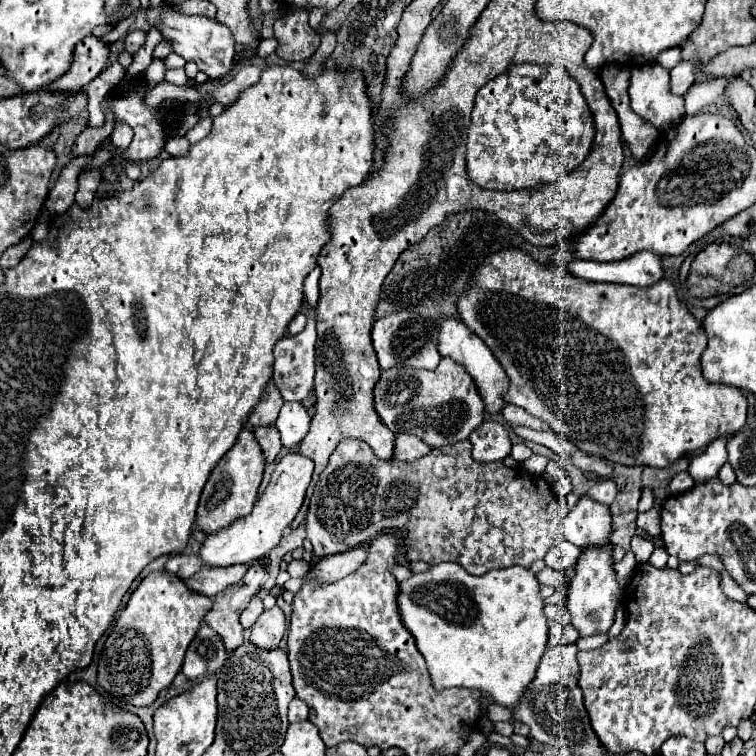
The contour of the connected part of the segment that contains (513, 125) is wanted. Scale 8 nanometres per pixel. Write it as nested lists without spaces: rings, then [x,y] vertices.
[[[510,66],[506,74],[478,90],[468,128],[468,176],[488,190],[520,190],[554,182],[582,164],[592,138],[592,112],[564,68]]]

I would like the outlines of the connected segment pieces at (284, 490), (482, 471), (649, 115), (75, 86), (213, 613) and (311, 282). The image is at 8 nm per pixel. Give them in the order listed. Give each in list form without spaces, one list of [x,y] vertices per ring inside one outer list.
[[[290,452],[284,458],[280,458],[280,462],[276,464],[272,472],[270,484],[264,490],[264,494],[256,500],[252,514],[242,520],[236,520],[232,528],[224,528],[222,532],[216,532],[214,536],[206,536],[198,552],[202,564],[210,568],[226,568],[234,564],[248,564],[262,556],[268,556],[270,550],[278,546],[284,528],[288,528],[294,516],[298,514],[304,502],[306,490],[312,482],[312,472],[314,472],[314,462],[302,454]]]
[[[346,438],[338,444],[336,452],[330,456],[330,462],[328,462],[326,470],[320,474],[320,478],[316,482],[316,488],[314,488],[312,498],[310,498],[310,508],[308,508],[308,514],[306,514],[306,534],[308,534],[308,540],[314,546],[314,554],[318,558],[326,558],[326,556],[332,556],[332,554],[338,554],[338,552],[348,552],[352,548],[364,546],[384,530],[400,530],[404,534],[404,548],[406,548],[406,554],[408,554],[410,560],[414,560],[414,562],[424,560],[430,566],[440,564],[440,562],[456,562],[464,570],[470,570],[472,574],[484,574],[484,572],[490,572],[490,570],[496,570],[496,568],[508,568],[508,566],[530,568],[532,562],[542,560],[554,544],[564,540],[562,520],[566,518],[566,514],[568,514],[568,508],[566,508],[564,498],[562,496],[558,498],[552,492],[552,486],[548,484],[548,480],[544,476],[528,474],[522,468],[506,468],[502,462],[494,462],[494,464],[476,462],[470,454],[470,442],[468,440],[458,442],[458,444],[450,444],[450,446],[442,446],[442,448],[432,448],[432,452],[428,456],[424,456],[422,460],[416,460],[414,464],[408,464],[408,462],[398,462],[398,460],[392,460],[392,462],[378,460],[374,450],[364,440]]]
[[[646,64],[630,72],[630,106],[640,118],[650,122],[658,130],[666,130],[678,124],[684,112],[682,98],[670,94],[668,82],[668,70],[658,64]]]
[[[96,36],[82,40],[74,50],[74,62],[70,70],[58,78],[48,90],[64,90],[64,92],[78,92],[82,86],[90,84],[108,64],[110,58],[110,44],[102,42]]]
[[[252,564],[246,576],[214,596],[214,606],[206,614],[204,622],[222,638],[226,652],[234,652],[244,642],[244,628],[238,622],[240,612],[248,606],[250,598],[258,594],[268,580],[262,564]]]
[[[316,266],[304,280],[304,296],[306,296],[306,302],[312,310],[316,310],[316,304],[318,304],[318,282],[320,282],[320,266]]]

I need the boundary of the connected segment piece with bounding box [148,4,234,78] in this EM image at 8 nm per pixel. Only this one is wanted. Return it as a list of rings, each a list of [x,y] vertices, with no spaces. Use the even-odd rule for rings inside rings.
[[[166,4],[164,10],[154,10],[152,6],[148,6],[148,20],[150,26],[162,28],[164,38],[172,42],[176,54],[180,54],[184,60],[194,60],[198,68],[208,74],[208,78],[222,78],[232,68],[234,38],[230,30],[216,20],[210,20],[206,16],[182,16],[172,4]]]

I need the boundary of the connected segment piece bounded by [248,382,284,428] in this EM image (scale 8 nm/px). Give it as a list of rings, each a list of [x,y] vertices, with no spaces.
[[[270,382],[268,390],[266,390],[266,398],[254,408],[254,412],[248,418],[250,426],[254,426],[254,428],[256,426],[272,426],[278,418],[282,404],[284,404],[284,400],[282,400],[278,388],[274,386],[274,382]]]

